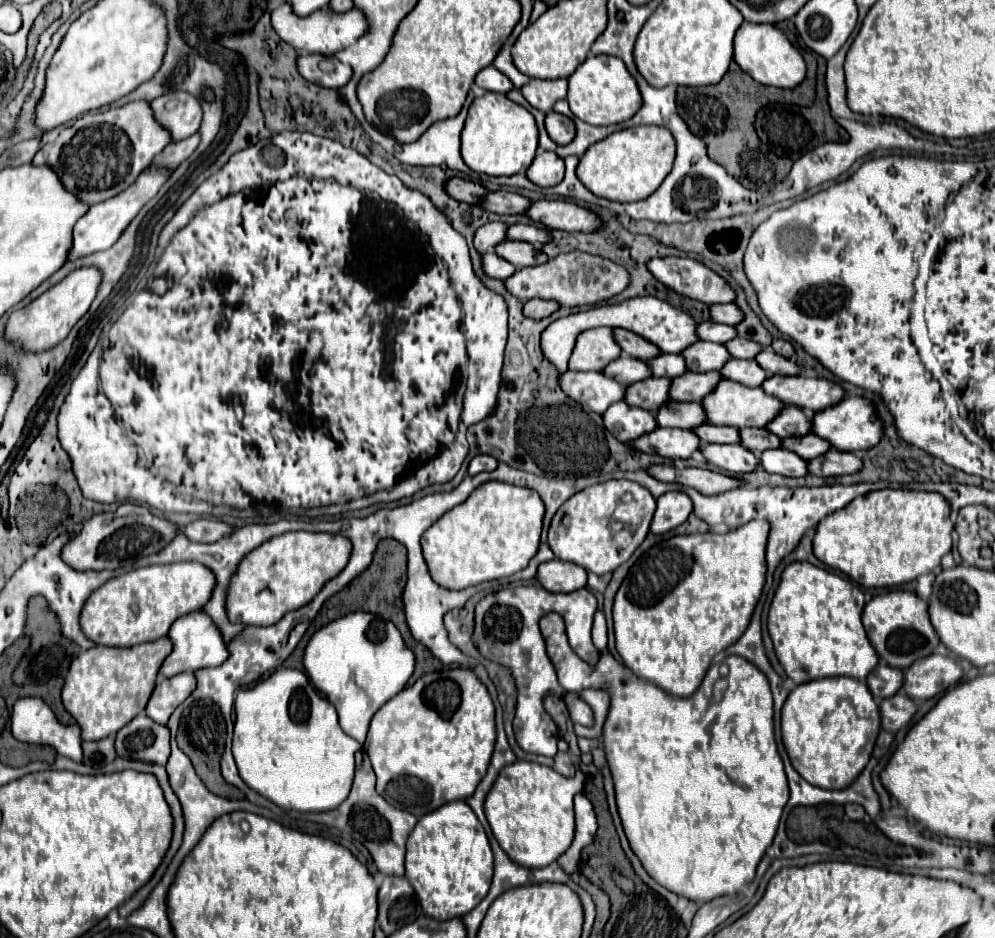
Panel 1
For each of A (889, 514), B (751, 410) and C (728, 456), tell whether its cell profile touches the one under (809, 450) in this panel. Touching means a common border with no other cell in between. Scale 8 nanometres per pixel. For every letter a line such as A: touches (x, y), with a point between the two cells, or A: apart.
A: apart
B: apart
C: apart

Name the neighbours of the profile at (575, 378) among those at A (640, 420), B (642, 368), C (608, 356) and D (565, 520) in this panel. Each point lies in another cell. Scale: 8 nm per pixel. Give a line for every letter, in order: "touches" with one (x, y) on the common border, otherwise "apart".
A: touches (611, 405)
B: touches (614, 380)
C: touches (584, 371)
D: apart

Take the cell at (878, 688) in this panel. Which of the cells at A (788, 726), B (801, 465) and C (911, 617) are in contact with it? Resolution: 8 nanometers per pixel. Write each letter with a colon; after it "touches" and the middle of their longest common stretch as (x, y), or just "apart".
A: touches (871, 692)
B: apart
C: touches (892, 667)

